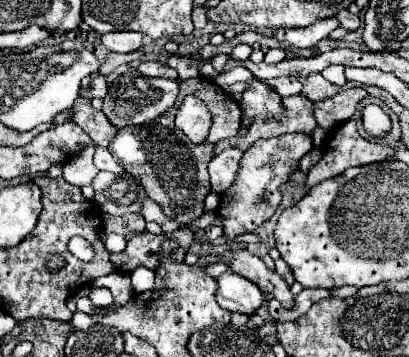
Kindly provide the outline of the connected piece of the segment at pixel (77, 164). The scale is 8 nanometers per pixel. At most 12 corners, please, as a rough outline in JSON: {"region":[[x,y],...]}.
{"region":[[94,144],[64,164],[62,176],[76,186],[88,186],[98,168],[92,162]]}

